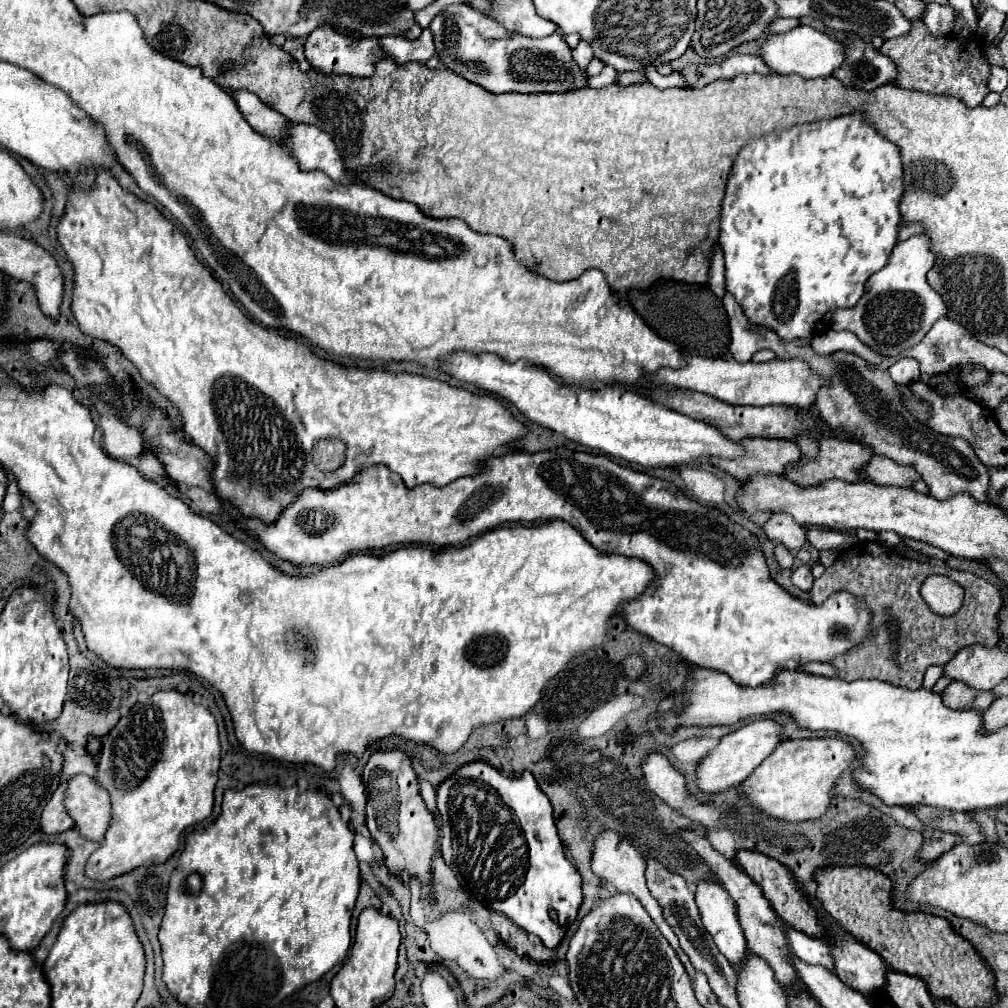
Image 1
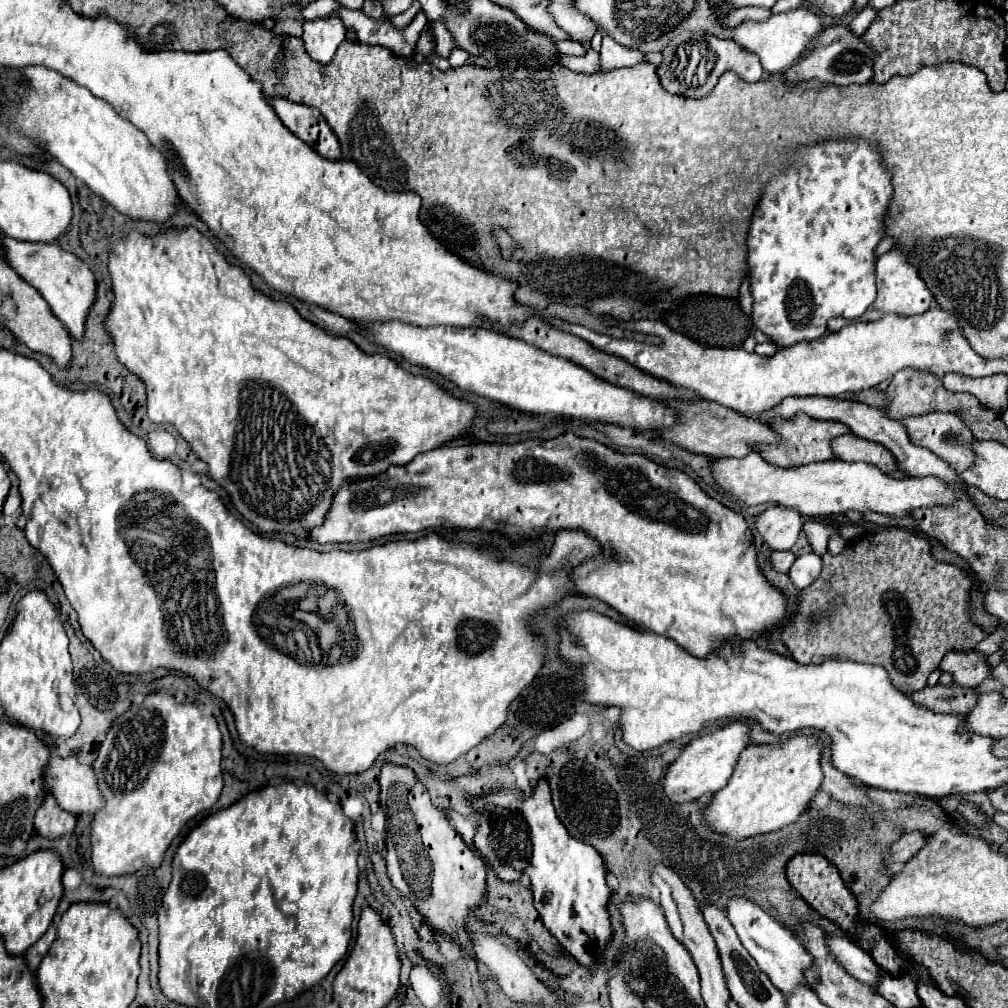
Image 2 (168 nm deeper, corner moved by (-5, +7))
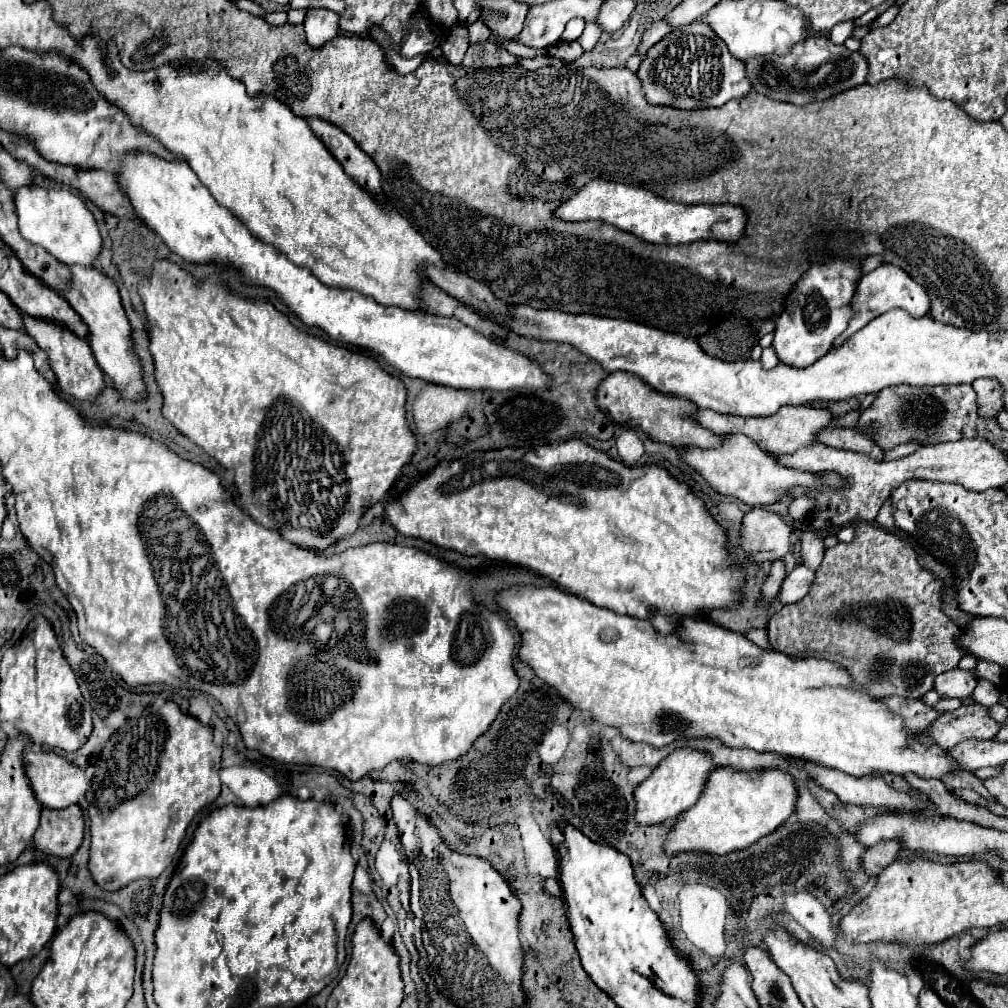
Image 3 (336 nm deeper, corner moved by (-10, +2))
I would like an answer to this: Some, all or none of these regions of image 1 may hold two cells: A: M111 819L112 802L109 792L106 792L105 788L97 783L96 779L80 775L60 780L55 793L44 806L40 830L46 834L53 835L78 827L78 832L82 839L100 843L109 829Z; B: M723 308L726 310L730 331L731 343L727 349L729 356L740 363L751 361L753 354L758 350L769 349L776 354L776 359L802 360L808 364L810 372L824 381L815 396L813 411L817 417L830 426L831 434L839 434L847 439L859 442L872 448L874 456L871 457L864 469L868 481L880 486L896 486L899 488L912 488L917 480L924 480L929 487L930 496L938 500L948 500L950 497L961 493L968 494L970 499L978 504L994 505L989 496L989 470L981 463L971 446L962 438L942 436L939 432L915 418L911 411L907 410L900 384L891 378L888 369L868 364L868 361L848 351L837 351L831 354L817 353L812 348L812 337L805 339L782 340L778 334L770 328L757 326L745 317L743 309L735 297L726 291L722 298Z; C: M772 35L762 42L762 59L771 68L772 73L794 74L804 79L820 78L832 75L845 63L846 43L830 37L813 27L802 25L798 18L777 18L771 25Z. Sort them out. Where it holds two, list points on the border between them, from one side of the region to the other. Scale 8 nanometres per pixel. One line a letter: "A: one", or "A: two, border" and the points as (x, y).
A: two, border (68, 779), (64, 789), (63, 803), (75, 826)
B: two, border (874, 454), (886, 455), (899, 463), (910, 463), (922, 478)
C: two, border (802, 25), (793, 27), (783, 33), (773, 34)

